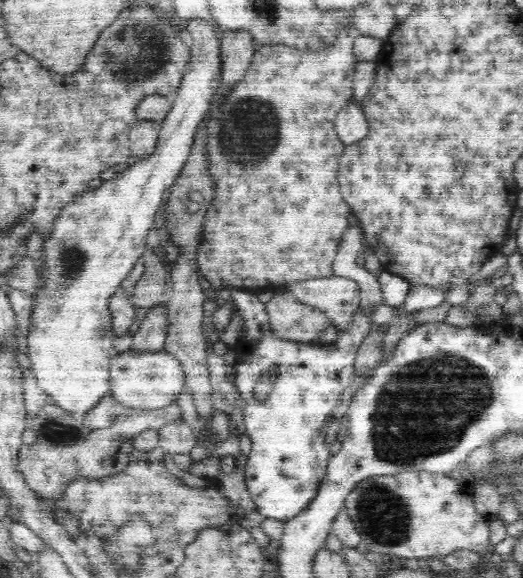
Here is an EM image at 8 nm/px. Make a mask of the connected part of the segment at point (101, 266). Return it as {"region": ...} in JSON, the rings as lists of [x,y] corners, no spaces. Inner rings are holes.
{"region":[[[190,19],[181,23],[191,50],[191,70],[182,77],[182,85],[172,96],[173,105],[161,121],[158,144],[152,155],[140,159],[128,169],[118,173],[111,180],[102,181],[94,190],[78,194],[61,209],[54,220],[49,238],[43,243],[43,268],[37,272],[40,283],[31,292],[36,301],[31,307],[28,337],[26,337],[27,357],[32,366],[29,373],[36,378],[38,386],[50,393],[65,411],[90,411],[100,399],[110,395],[110,363],[116,355],[112,316],[108,303],[110,297],[120,288],[120,283],[132,273],[141,260],[146,246],[146,235],[155,227],[154,217],[160,205],[167,198],[168,190],[174,185],[180,170],[189,158],[198,127],[209,113],[210,104],[216,90],[221,85],[221,57],[215,29],[219,25],[208,24],[203,19]]]}

